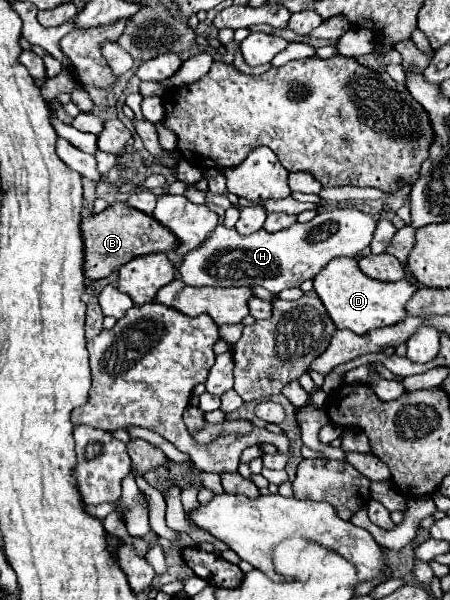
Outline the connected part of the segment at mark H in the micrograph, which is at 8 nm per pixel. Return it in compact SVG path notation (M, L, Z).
M350 208L320 212L306 224L296 222L294 226L274 234L260 228L248 236L240 236L234 228L218 224L200 248L184 256L178 272L180 278L192 286L262 286L268 292L278 294L314 278L332 258L356 258L370 244L374 226L376 220L372 216Z

